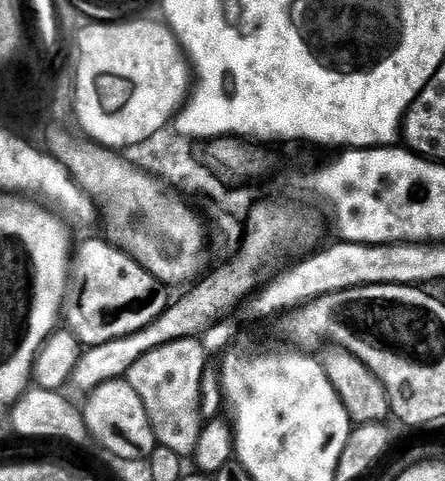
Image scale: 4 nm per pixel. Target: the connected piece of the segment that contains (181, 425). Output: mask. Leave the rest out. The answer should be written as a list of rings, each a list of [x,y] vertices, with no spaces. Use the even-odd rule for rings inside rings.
[[[193,337],[169,341],[164,347],[156,347],[156,351],[148,351],[148,355],[136,359],[124,378],[132,391],[140,395],[144,411],[148,411],[155,442],[176,451],[176,455],[184,459],[196,451],[204,424],[200,411],[200,379],[208,367],[208,361],[202,343]]]

